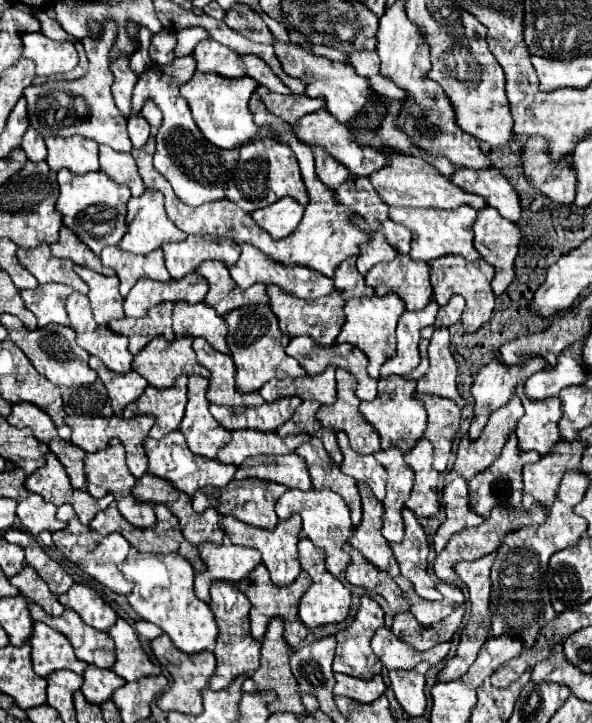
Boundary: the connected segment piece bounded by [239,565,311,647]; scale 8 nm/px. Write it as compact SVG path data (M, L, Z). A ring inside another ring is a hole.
M259 565L259 567L255 567L255 571L247 577L247 579L243 579L241 583L239 583L239 589L247 595L247 599L251 601L251 613L249 613L249 621L251 621L251 635L253 635L253 639L257 639L257 641L261 641L263 639L263 635L265 635L265 631L267 631L267 623L273 619L273 617L281 617L283 621L285 621L285 641L291 645L291 647L297 647L301 641L305 641L305 637L307 637L307 627L301 623L301 619L299 619L299 615L297 615L297 607L299 607L299 601L301 601L301 597L305 595L305 591L311 587L311 579L305 575L305 573L301 573L301 577L297 577L291 585L287 585L287 587L275 587L273 583L271 583L271 579L269 579L269 573L267 573L267 569L263 567L263 565Z

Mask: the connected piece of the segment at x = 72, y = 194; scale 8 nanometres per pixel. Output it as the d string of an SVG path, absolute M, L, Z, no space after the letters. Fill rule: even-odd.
M61 169L57 173L59 183L59 199L57 199L57 211L63 215L63 225L69 227L95 255L101 253L107 245L117 245L125 231L125 215L127 215L127 201L129 201L129 189L125 185L117 185L103 173L87 173L87 175L71 175L67 169Z

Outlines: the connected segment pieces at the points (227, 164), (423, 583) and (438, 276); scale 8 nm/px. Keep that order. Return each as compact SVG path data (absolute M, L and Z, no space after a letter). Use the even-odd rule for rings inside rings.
M189 27L177 33L177 47L175 47L175 59L169 65L163 67L151 67L143 71L137 79L135 91L133 91L133 107L141 107L143 99L153 99L157 107L163 113L163 123L157 131L157 149L153 155L153 165L155 169L171 183L175 195L185 203L185 205L203 205L203 203L215 203L225 199L225 189L227 189L227 179L231 179L235 163L239 159L239 149L219 149L207 139L203 139L199 127L195 125L189 105L185 99L179 95L179 87L191 79L195 73L195 59L191 57L195 45L209 35L201 27Z
M403 509L403 521L405 521L405 537L401 543L391 543L391 549L395 553L395 559L399 563L401 575L407 577L417 595L423 599L443 599L443 595L435 589L435 583L427 575L427 553L429 545L425 539L425 531L419 525L417 517L411 509Z
M447 255L443 259L435 259L429 263L431 267L431 285L433 285L433 295L439 305L445 305L451 295L463 295L467 301L467 307L463 311L461 323L467 333L475 333L483 323L489 321L493 307L495 307L495 295L491 291L491 279L493 279L493 267L491 263L477 259L477 261L467 261L461 255Z

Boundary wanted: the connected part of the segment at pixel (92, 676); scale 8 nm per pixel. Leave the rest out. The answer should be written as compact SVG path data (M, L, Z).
M89 665L83 673L81 691L87 701L101 705L113 697L115 689L119 689L123 685L125 685L125 681L121 677L117 677L111 669L99 669L99 667Z

